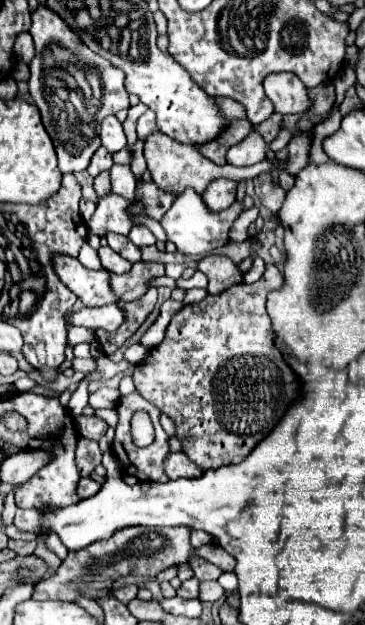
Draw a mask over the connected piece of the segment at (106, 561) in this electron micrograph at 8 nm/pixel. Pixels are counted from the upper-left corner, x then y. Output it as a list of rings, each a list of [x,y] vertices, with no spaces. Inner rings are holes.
[[[130,526],[128,530],[118,530],[112,534],[112,538],[104,542],[94,542],[92,546],[76,552],[68,552],[68,558],[62,562],[58,572],[50,578],[44,578],[44,582],[36,584],[34,600],[68,600],[74,602],[78,594],[84,594],[88,598],[98,598],[102,594],[110,592],[110,584],[122,576],[156,576],[158,572],[188,564],[190,556],[204,558],[224,572],[232,572],[236,566],[236,560],[226,554],[224,548],[218,544],[208,544],[202,548],[194,548],[190,544],[190,530],[188,526],[178,528],[154,528],[154,526]]]

